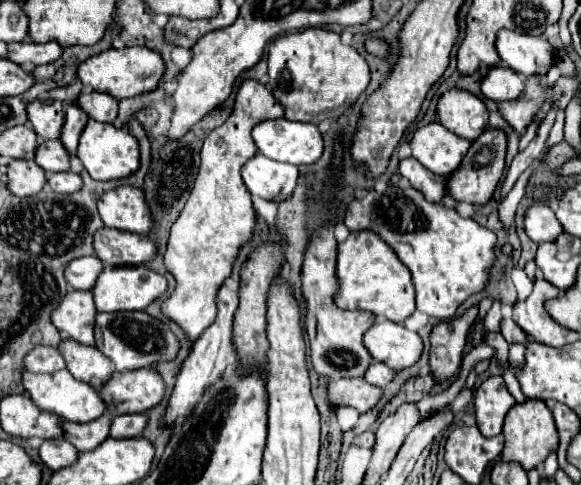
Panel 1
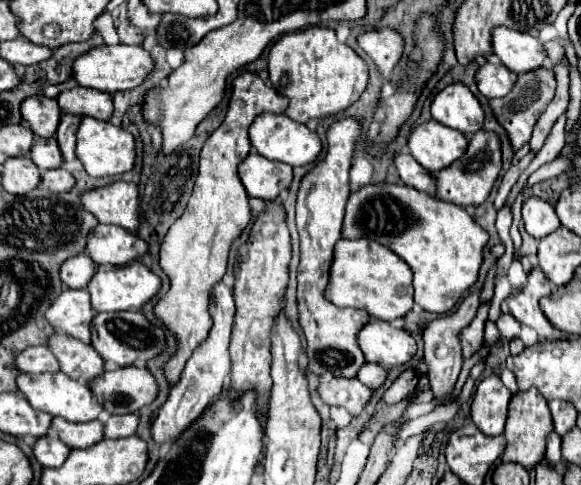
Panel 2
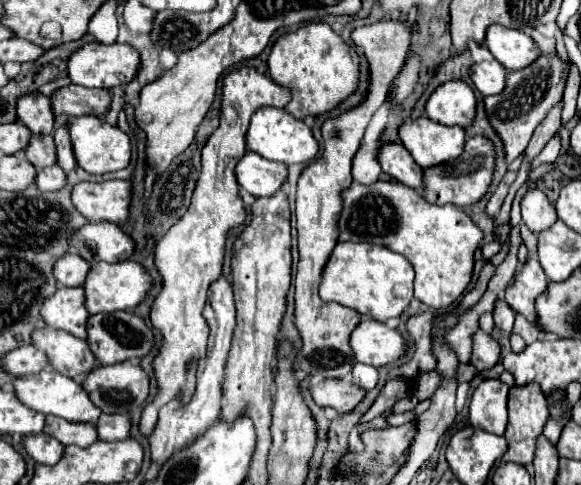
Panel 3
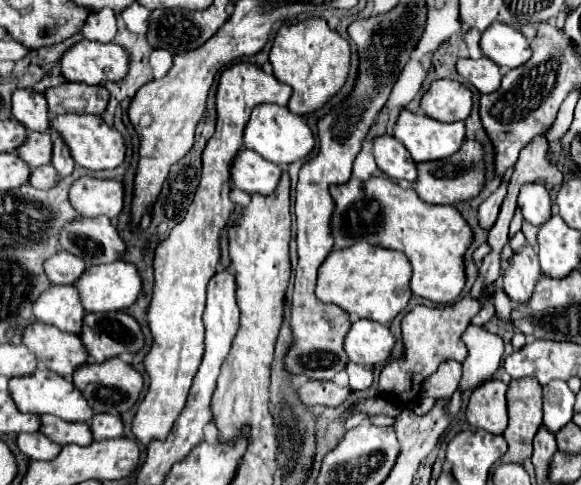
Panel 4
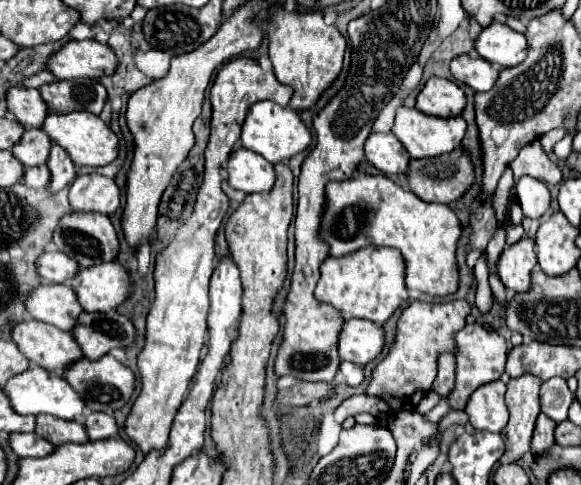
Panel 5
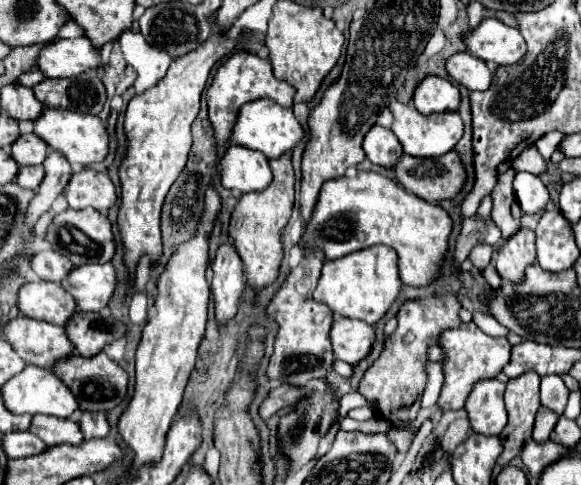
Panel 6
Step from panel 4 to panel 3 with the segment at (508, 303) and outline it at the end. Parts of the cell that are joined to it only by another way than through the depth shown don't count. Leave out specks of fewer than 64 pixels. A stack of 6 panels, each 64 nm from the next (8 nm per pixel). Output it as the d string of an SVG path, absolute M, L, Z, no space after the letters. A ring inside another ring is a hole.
M498 300L496 302L496 308L494 308L494 322L496 322L496 326L500 328L500 330L504 330L504 332L512 332L512 326L514 326L514 312L512 312L512 308L508 308L508 304L506 302L502 302L502 300Z

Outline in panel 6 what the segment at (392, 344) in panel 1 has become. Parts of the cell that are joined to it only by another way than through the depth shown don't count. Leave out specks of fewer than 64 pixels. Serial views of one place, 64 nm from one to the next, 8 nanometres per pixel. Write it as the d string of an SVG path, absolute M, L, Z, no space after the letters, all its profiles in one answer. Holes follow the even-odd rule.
M338 318L332 326L332 348L338 360L348 364L358 364L364 360L376 340L376 330L370 324L354 318Z

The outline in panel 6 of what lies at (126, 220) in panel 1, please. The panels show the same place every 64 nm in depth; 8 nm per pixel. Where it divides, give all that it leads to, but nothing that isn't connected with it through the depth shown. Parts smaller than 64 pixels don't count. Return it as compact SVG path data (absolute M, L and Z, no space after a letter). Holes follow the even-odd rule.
M84 168L72 176L68 186L64 188L64 196L68 206L74 210L96 208L106 212L116 204L116 188L108 174L100 174L92 168Z

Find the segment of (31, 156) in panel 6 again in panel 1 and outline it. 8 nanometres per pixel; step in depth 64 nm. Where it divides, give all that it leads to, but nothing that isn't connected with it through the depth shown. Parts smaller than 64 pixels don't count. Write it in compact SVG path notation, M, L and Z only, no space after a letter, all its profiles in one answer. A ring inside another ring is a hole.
M40 140L36 150L36 164L46 172L66 172L70 170L70 156L60 140Z

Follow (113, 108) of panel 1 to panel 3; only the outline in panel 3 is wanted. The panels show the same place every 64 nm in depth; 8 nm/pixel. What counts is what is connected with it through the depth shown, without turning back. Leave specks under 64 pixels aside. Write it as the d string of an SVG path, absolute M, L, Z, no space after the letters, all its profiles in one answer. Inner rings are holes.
M70 84L52 94L52 106L56 116L84 116L92 114L104 118L110 108L110 92L104 88L84 88Z

